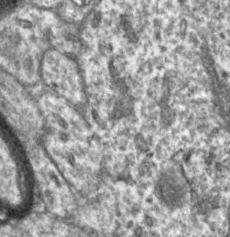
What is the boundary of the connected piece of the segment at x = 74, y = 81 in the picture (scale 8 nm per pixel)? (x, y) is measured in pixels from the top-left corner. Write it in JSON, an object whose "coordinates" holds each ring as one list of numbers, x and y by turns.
{"coordinates":[[54,48,44,52,41,60,43,84,77,108,82,108,87,97,82,74,76,59]]}

